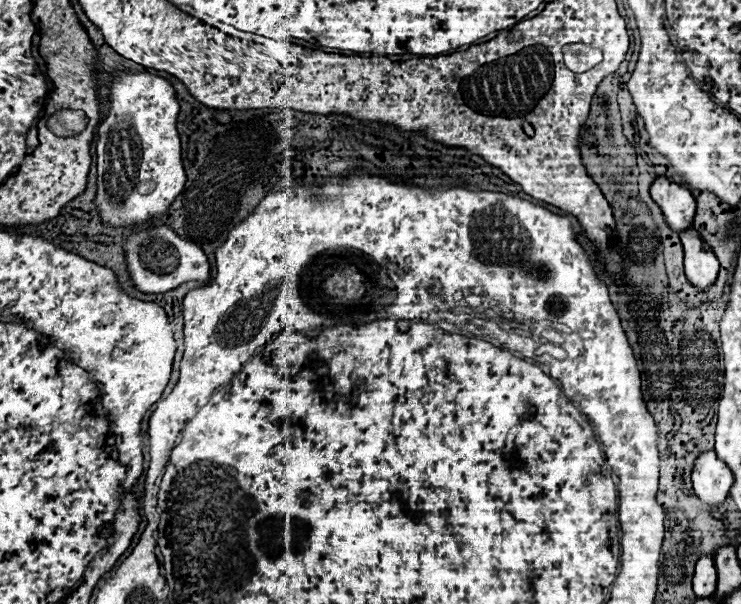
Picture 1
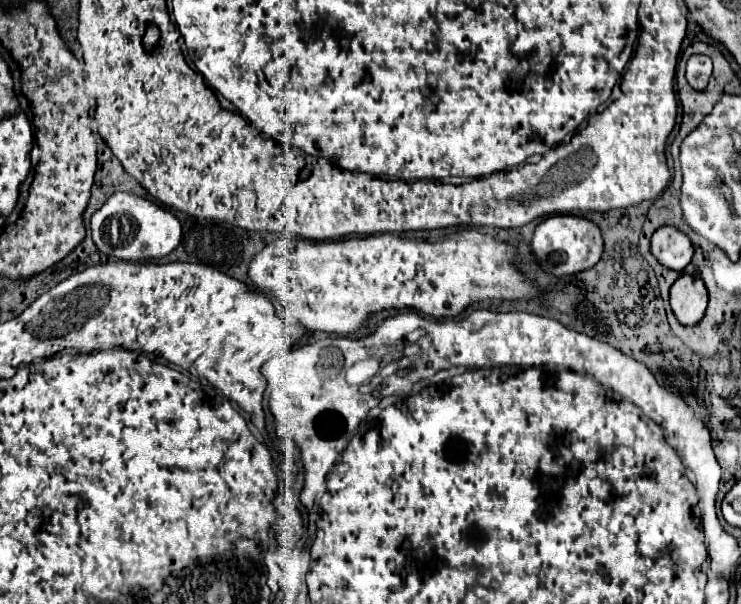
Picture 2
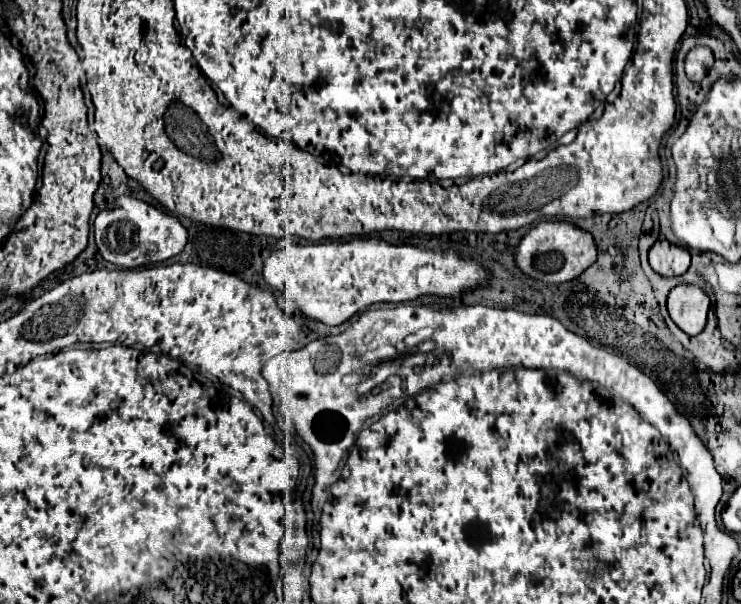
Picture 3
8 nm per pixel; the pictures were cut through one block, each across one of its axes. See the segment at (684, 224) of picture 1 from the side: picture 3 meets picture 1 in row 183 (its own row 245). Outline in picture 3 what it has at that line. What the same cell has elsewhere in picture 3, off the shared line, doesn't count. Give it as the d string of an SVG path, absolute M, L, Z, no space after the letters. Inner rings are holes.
M660 240L650 248L648 260L650 260L652 270L658 272L664 278L682 276L690 266L688 250L680 248L680 246L674 246L666 240Z

